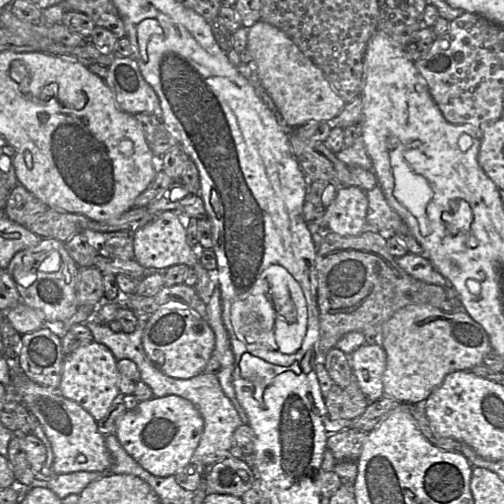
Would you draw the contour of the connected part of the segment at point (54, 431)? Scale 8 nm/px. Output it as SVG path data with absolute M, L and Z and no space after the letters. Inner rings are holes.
M13 369L12 387L31 414L41 424L54 453L52 474L65 474L77 471L105 471L112 463L111 454L105 444L105 435L98 428L94 418L75 401L64 397L59 389L39 385L25 374ZM82 454L84 462L78 462L76 457Z

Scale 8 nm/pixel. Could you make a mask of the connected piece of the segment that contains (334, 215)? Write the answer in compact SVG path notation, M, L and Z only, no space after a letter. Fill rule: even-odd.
M357 186L338 187L324 213L324 228L342 236L356 236L367 229L368 200Z

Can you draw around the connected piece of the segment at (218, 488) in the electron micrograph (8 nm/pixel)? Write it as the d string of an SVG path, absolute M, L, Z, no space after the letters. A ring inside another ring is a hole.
M228 456L216 462L204 475L207 494L227 494L242 497L255 480L254 470L240 459Z

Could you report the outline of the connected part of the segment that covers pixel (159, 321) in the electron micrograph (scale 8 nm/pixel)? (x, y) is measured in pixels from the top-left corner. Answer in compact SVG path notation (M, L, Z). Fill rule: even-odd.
M165 304L150 314L142 345L150 361L165 375L189 379L203 372L215 349L215 335L206 320L184 304Z

